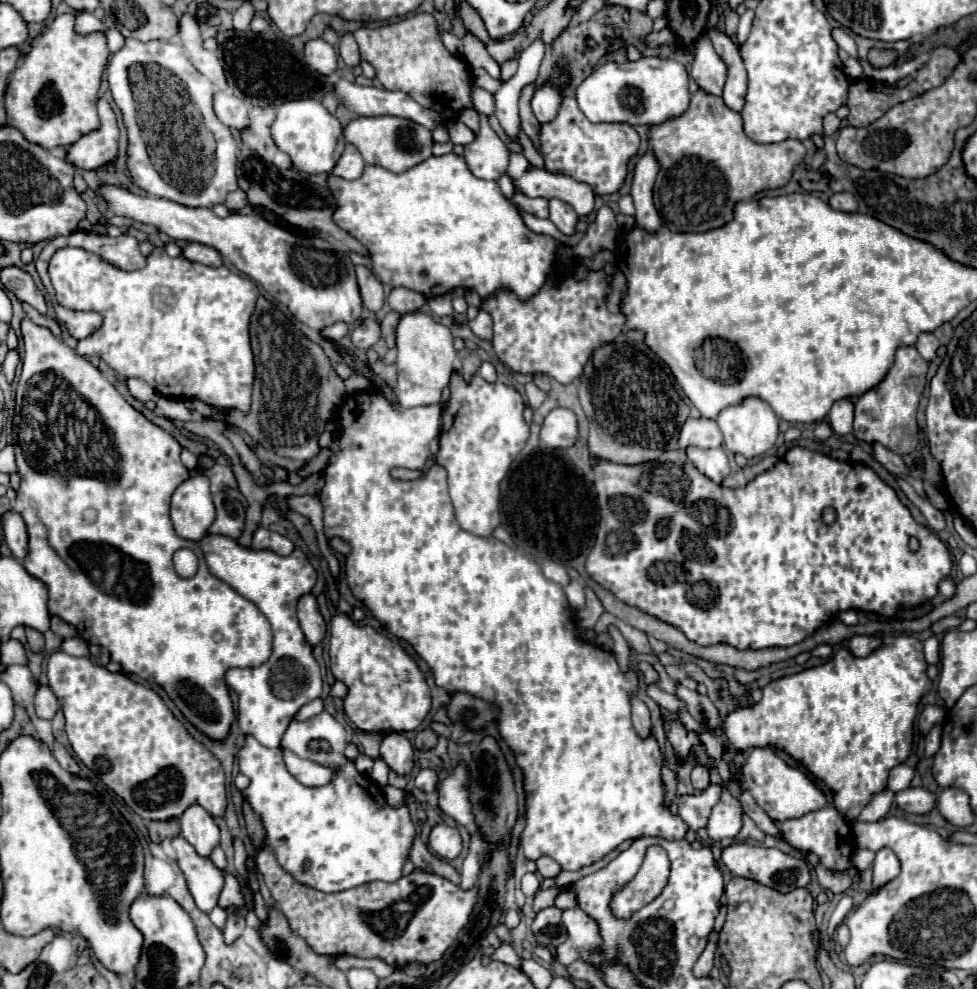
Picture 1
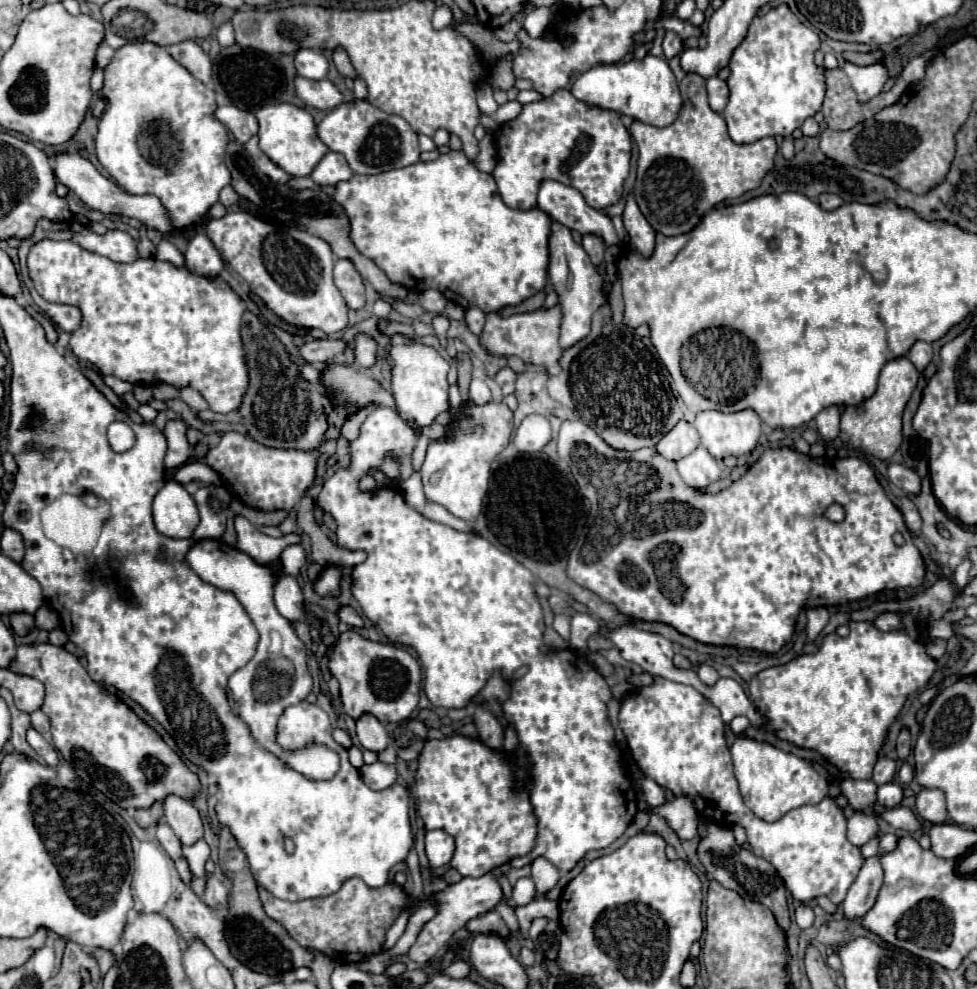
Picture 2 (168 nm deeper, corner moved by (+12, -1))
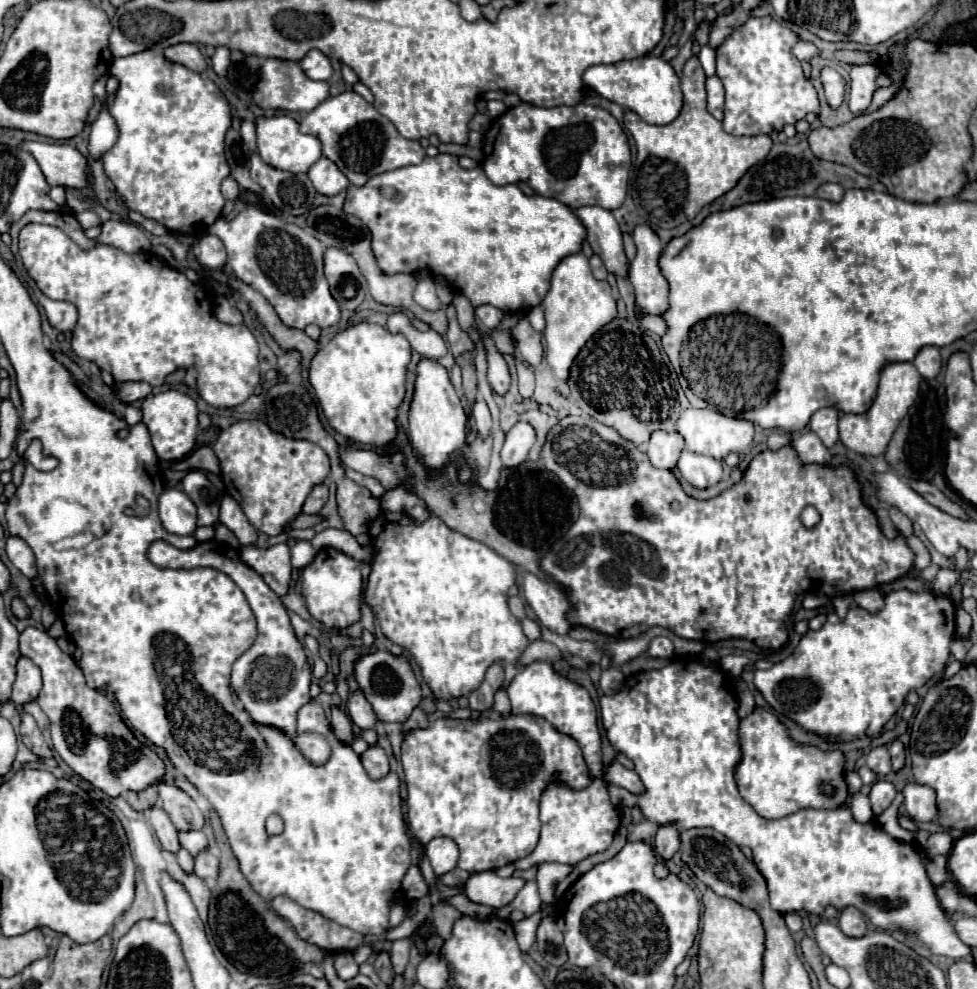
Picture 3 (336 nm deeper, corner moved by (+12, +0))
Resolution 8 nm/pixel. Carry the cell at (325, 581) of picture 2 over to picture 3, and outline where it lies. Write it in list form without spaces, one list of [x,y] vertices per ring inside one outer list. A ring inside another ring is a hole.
[[[332,547],[320,549],[314,561],[304,567],[304,597],[308,611],[326,627],[348,627],[360,617],[362,573],[360,563]]]

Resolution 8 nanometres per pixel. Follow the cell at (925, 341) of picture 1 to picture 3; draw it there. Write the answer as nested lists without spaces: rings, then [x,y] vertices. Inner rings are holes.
[[[922,347],[916,355],[916,359],[912,361],[918,369],[918,373],[924,377],[924,379],[932,379],[938,375],[938,371],[942,369],[942,359],[940,359],[940,351],[938,347]]]

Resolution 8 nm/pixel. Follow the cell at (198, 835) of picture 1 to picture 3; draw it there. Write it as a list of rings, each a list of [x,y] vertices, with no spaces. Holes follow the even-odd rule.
[[[160,783],[158,785],[160,793],[160,807],[170,815],[174,827],[178,831],[190,831],[190,829],[202,829],[204,827],[204,817],[192,797],[188,797],[182,789],[174,785]]]

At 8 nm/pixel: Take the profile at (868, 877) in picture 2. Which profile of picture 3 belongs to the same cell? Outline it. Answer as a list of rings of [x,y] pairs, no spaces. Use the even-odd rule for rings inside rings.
[[[852,905],[844,907],[840,911],[838,925],[850,937],[862,937],[862,935],[866,935],[866,917],[864,917],[864,913],[860,913],[860,909],[852,909]]]

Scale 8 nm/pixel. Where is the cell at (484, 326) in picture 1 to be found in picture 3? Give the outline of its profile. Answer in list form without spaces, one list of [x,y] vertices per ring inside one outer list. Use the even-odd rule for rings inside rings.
[[[480,305],[480,307],[476,307],[476,317],[478,317],[488,329],[494,329],[494,327],[500,323],[500,319],[502,319],[502,311],[496,309],[496,307],[492,307],[492,305]]]

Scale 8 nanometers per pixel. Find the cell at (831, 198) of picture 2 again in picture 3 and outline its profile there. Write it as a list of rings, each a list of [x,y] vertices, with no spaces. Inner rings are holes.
[[[826,183],[826,185],[818,187],[816,197],[826,199],[826,201],[832,201],[832,203],[840,203],[842,197],[844,197],[844,189],[840,185],[836,185],[836,183]]]

